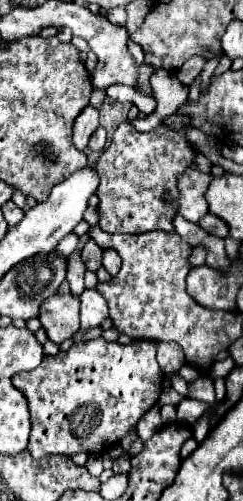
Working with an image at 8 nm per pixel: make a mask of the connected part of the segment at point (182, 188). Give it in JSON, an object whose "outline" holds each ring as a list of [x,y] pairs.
{"outline":[[[193,168],[185,170],[185,174],[177,178],[177,186],[179,186],[177,214],[179,216],[183,216],[189,222],[199,222],[199,218],[203,218],[209,212],[205,202],[205,190],[209,182],[211,182],[211,174],[203,174]]]}

